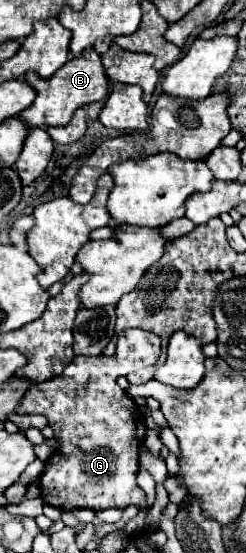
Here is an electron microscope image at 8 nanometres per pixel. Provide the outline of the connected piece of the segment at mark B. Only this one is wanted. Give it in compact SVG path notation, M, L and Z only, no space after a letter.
M88 47L80 57L70 59L56 75L50 79L42 79L36 71L26 73L26 81L36 89L36 99L32 107L24 109L18 117L26 121L30 127L42 127L42 125L66 125L72 119L72 113L88 103L100 101L108 93L108 77L106 69L102 65L100 55L96 53L94 47Z

